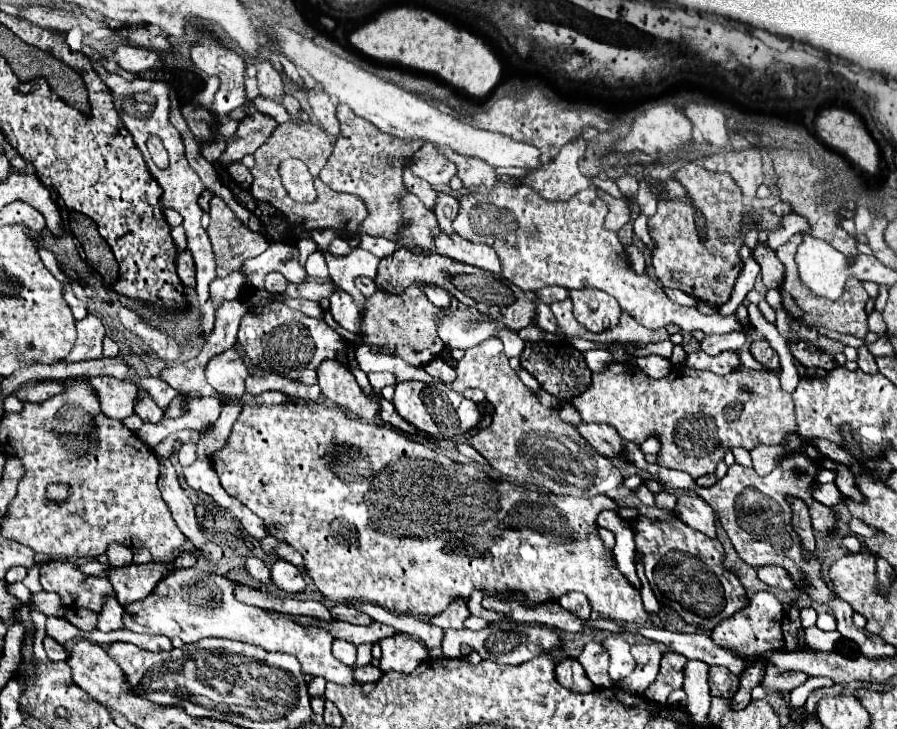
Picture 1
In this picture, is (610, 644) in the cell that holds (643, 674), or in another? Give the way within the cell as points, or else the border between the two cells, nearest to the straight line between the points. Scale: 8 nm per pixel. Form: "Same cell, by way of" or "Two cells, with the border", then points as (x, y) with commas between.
Two cells, with the border (619, 684), (622, 682), (624, 677), (629, 676), (629, 674), (633, 673), (634, 669), (636, 668), (636, 662), (631, 652), (631, 643)

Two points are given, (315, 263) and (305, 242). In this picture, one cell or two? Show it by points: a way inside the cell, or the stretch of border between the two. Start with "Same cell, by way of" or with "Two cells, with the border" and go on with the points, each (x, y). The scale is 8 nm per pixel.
Two cells, with the border (304, 266), (306, 264), (308, 256), (317, 250)

